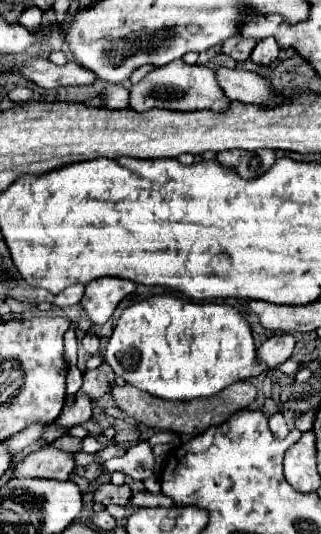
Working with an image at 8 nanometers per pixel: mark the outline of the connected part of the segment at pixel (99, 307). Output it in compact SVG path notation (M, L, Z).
M100 278L86 286L82 306L94 324L104 324L116 306L130 294L136 292L136 284L120 278Z

